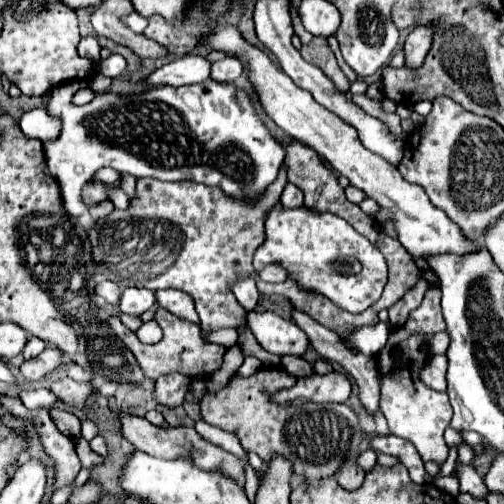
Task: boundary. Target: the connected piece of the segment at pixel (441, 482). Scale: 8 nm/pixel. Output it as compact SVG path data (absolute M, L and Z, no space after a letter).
M451 472L449 476L435 476L433 484L439 486L439 490L451 494L453 498L459 494L459 480L455 478L455 472Z

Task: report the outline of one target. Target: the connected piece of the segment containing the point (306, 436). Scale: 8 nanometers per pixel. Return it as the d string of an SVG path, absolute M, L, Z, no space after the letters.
M263 366L249 378L233 372L221 390L209 392L201 400L201 418L211 426L235 434L241 446L259 454L265 464L275 456L287 458L293 474L303 476L305 484L315 484L335 476L335 470L339 470L343 462L357 462L365 432L359 426L357 414L347 404L313 404L313 408L301 408L275 404L271 400L273 394L291 388L295 382L297 378L293 374L275 366Z

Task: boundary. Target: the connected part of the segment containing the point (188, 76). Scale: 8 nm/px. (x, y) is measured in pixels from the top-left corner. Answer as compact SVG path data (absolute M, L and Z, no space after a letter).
M187 54L183 58L177 58L171 64L161 66L159 70L151 72L143 82L147 86L183 86L183 84L197 84L209 78L209 68L211 62L207 62L203 56Z

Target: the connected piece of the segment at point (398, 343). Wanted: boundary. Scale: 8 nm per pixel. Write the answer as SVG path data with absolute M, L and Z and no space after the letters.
M431 284L425 292L425 298L419 308L415 308L407 322L399 328L395 328L387 340L387 346L375 356L377 366L379 366L379 384L381 384L381 412L387 418L389 432L409 440L421 458L435 460L435 462L445 462L447 460L447 444L443 440L443 432L451 420L451 404L447 394L435 392L429 386L425 386L419 378L419 372L429 364L433 354L425 350L429 338L441 330L443 326L443 316L439 310L439 286Z

